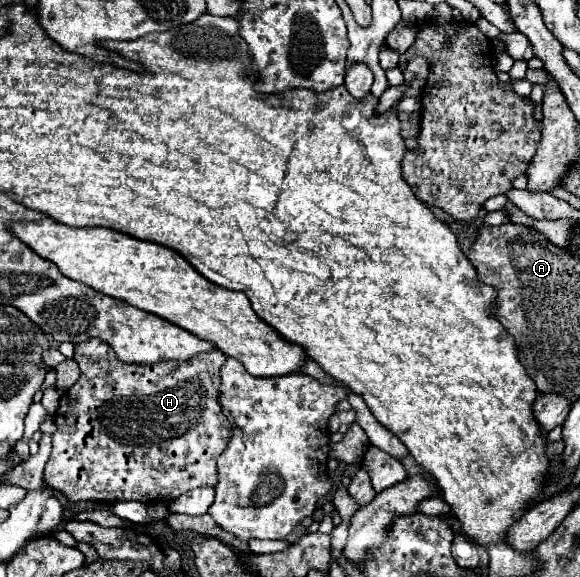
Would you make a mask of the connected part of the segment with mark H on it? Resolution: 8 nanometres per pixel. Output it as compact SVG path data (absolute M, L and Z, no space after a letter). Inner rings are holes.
M87 340L75 346L73 360L81 368L79 380L61 396L55 412L57 430L53 438L53 452L45 466L45 482L61 490L71 502L105 500L105 502L159 502L177 498L199 486L217 486L217 456L225 450L233 434L231 422L221 408L221 368L225 354L213 348L187 362L159 362L159 364L121 364L103 340Z

